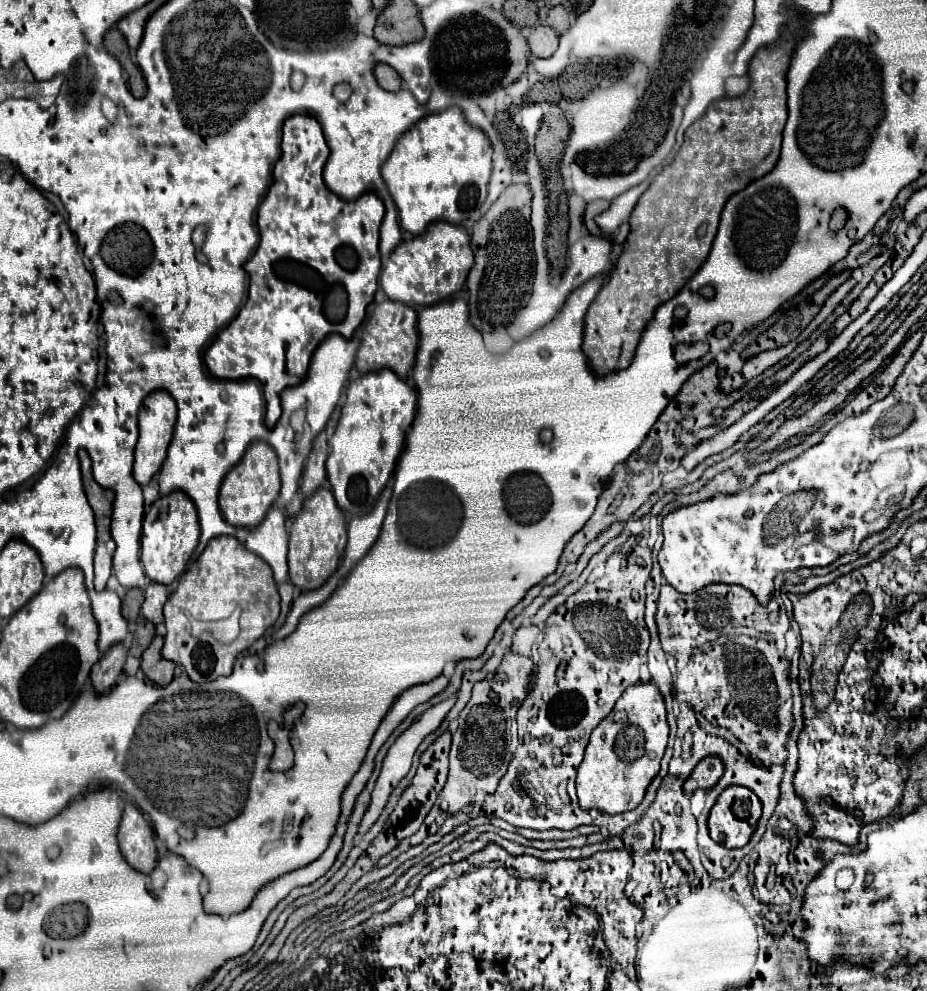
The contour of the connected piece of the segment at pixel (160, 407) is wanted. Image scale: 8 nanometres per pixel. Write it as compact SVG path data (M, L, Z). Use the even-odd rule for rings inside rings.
M153 392L145 398L141 410L139 410L139 442L135 448L135 464L133 464L133 478L145 486L149 480L159 472L165 456L169 442L173 438L173 426L177 420L177 406L175 400L167 392Z

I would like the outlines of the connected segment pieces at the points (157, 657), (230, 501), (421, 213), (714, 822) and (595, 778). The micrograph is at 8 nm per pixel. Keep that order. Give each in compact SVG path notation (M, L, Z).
M155 636L155 640L151 642L151 646L145 650L141 658L141 670L153 684L167 686L173 680L175 664L161 656L161 648L163 648L163 638Z
M253 442L245 456L239 460L237 466L231 468L227 478L223 480L221 492L219 492L219 508L225 516L225 520L239 528L255 528L265 518L267 510L279 496L281 480L279 480L279 464L273 448L265 442Z
M457 106L421 118L399 138L395 150L391 152L391 156L385 160L381 168L383 180L399 210L401 226L411 234L421 234L425 226L439 220L449 224L461 224L463 220L467 220L469 214L485 202L489 174L491 174L491 154L493 148L489 138L479 128L469 126L463 118L463 112Z
M729 786L709 814L709 834L725 848L741 848L749 842L761 816L761 800L743 786Z
M653 682L647 684L635 684L625 690L625 694L619 698L611 714L593 730L591 740L585 750L585 758L577 772L577 798L579 806L583 810L599 810L605 814L623 814L627 810L633 810L641 804L647 786L659 772L659 762L663 758L665 746L667 746L667 718L665 718L665 702L659 692L659 688Z

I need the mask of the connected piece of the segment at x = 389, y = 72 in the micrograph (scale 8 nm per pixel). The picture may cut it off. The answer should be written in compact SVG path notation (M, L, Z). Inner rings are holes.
M379 64L375 68L375 78L377 78L379 86L383 86L389 92L401 88L401 76L391 66L387 66L387 64Z

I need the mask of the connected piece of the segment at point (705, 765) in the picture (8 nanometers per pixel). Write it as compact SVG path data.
M715 756L703 758L695 766L695 770L689 774L689 778L685 780L683 792L687 792L687 794L693 794L697 790L707 792L707 788L713 788L721 776L723 776L723 762Z

